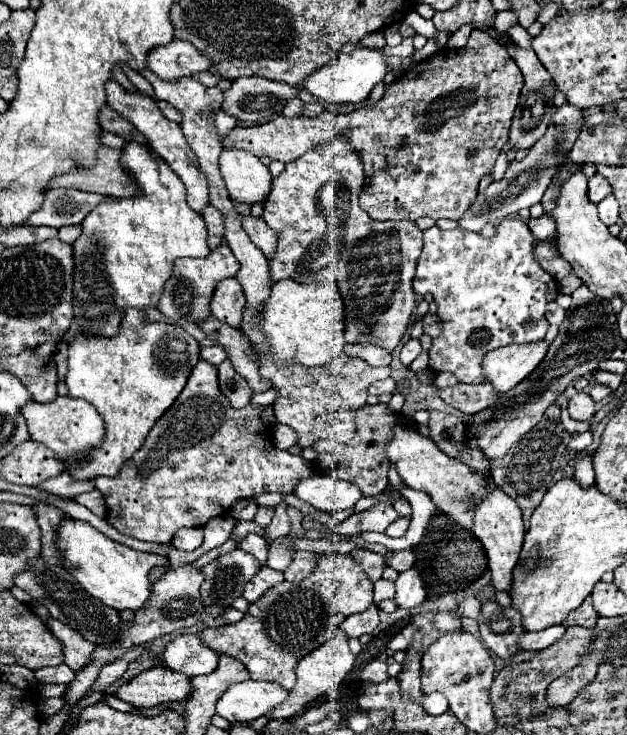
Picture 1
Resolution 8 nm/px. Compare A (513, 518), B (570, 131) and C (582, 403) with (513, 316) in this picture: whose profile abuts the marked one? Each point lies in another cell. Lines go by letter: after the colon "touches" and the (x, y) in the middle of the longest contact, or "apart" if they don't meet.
A: apart
B: touches (468, 230)
C: apart

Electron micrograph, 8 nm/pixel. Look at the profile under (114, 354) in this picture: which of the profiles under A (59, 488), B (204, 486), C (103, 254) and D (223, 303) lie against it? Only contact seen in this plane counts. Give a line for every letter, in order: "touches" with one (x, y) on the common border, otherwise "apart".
A: touches (76, 478)
B: touches (151, 427)
C: touches (118, 328)
D: apart

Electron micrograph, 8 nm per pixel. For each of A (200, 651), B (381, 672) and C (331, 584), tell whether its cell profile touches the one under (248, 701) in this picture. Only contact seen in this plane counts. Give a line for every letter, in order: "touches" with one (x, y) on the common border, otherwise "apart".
A: apart
B: apart
C: touches (271, 681)

